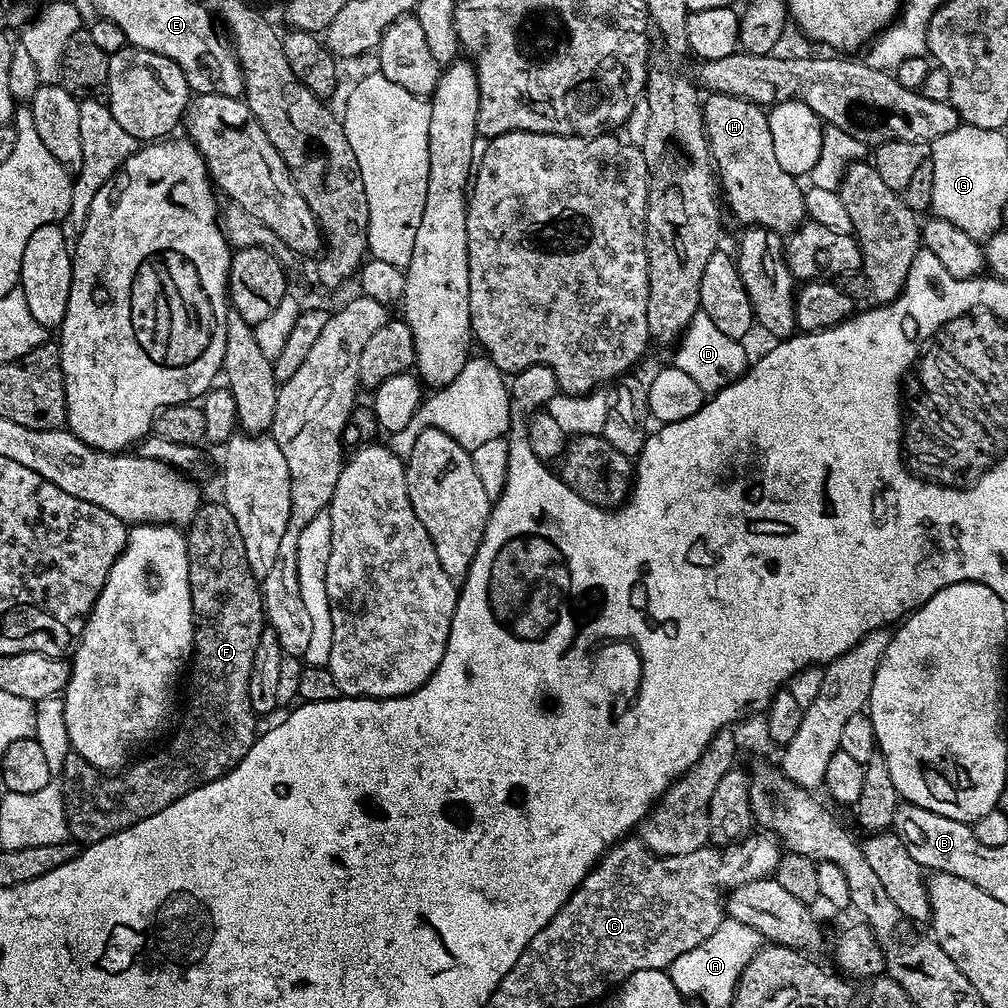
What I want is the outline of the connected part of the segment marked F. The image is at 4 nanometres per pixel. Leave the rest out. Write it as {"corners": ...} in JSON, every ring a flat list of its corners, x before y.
{"corners":[[201,503,186,535,194,622,194,655,190,661,192,677,188,680,188,709,185,710,172,741,161,752,138,761,136,765,133,763,125,767,119,774,105,774,90,762,83,760,78,753,69,751,66,762,58,774,58,783,63,798,64,817,68,823,68,835,73,841,105,840,106,837,121,832,123,828,137,824,142,818,158,814,158,810,166,810,170,802,190,794,190,790,198,786,222,778,231,768,238,766,238,762,247,754,257,738,258,717,250,706,248,675,250,662,254,662,254,646,258,646,260,635,266,627,261,585,258,583,258,577,250,570,250,562,246,562,246,546,242,546,238,522,234,522,234,514,230,514,224,503]]}

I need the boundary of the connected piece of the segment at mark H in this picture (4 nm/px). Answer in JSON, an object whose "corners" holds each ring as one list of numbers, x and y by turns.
{"corners":[[711,92,703,97,702,107,704,109,704,133,708,137,708,149,711,152,711,162,718,173,719,187,722,189,723,201,728,204,734,215,741,220,741,225,755,226,758,228,769,228,771,232,779,232,781,234,790,234,794,229,800,227,806,219,806,202,804,201,805,189,800,188,801,181,797,177,791,176,786,170,782,170,782,166,778,166,778,154,774,150,774,134,770,134,770,122,768,121,769,113,763,107,749,100,742,99,741,96,731,96,722,92]]}

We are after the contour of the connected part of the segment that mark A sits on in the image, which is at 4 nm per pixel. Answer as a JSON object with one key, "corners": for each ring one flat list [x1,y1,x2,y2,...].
{"corners":[[726,918,694,950,674,958,674,962,668,965,666,971,674,982,674,986,680,991,681,996,691,998,697,996,704,1004,731,1005,736,996,736,987,742,978,742,970,750,966,754,954,758,954,762,947,762,937,758,930,746,926,737,920]]}

